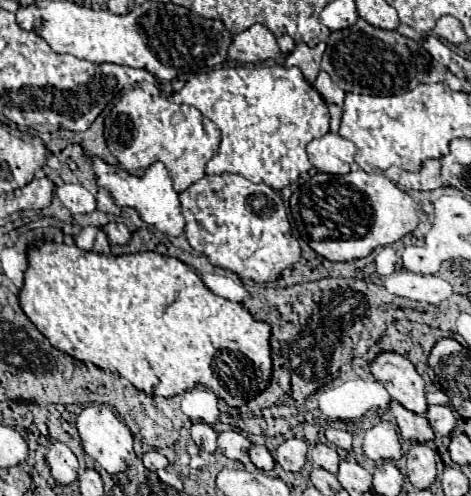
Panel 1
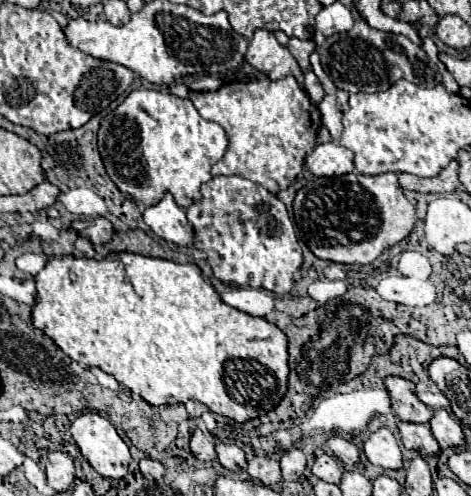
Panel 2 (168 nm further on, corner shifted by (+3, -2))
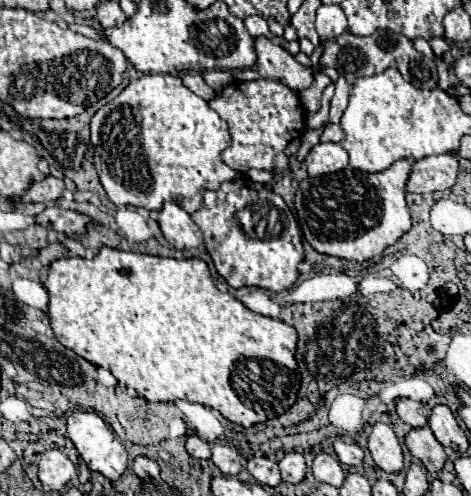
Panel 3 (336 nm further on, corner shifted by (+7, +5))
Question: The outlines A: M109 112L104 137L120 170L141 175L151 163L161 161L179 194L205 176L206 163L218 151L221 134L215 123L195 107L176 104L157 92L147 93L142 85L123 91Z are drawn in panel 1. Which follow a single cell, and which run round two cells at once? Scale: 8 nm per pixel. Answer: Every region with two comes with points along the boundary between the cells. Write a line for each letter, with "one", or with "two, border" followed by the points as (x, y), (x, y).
A: one

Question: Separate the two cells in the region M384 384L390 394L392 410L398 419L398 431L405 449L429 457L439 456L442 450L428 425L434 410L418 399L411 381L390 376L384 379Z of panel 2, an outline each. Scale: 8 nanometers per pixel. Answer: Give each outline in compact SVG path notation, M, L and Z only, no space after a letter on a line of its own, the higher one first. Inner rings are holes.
M397 376L384 379L384 384L390 394L393 413L400 422L429 424L434 410L423 404L415 393L411 381Z
M398 421L398 431L400 431L401 442L407 450L415 450L429 457L439 456L442 452L427 423L418 424Z

